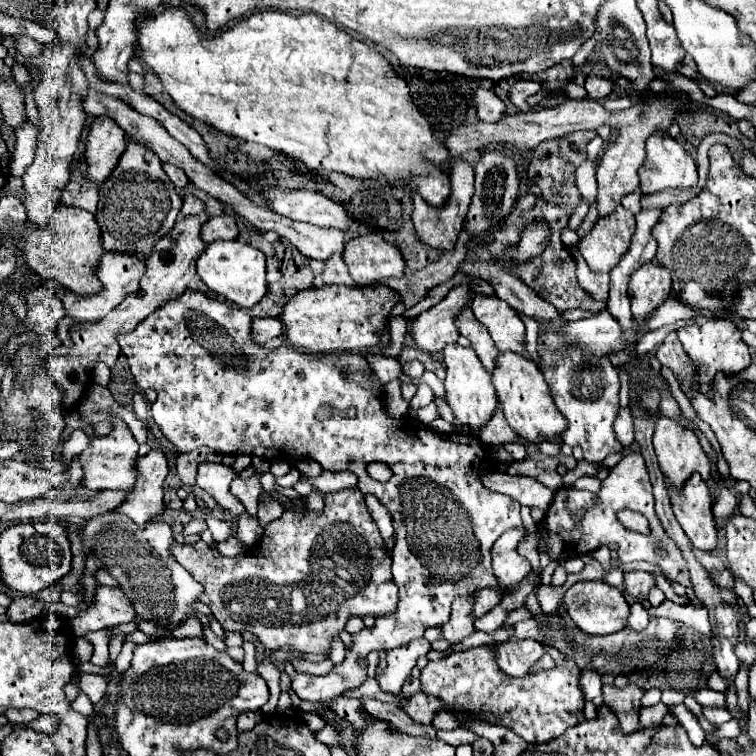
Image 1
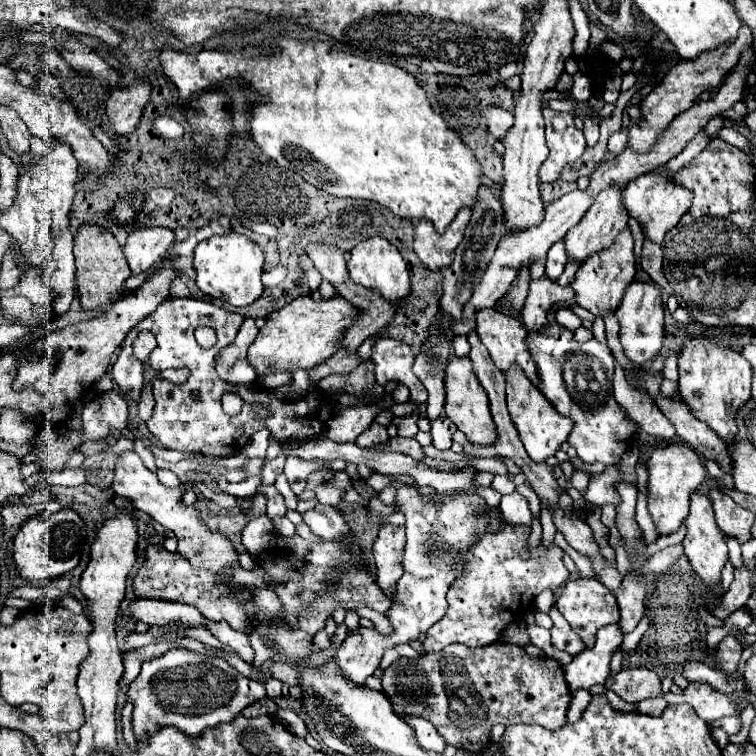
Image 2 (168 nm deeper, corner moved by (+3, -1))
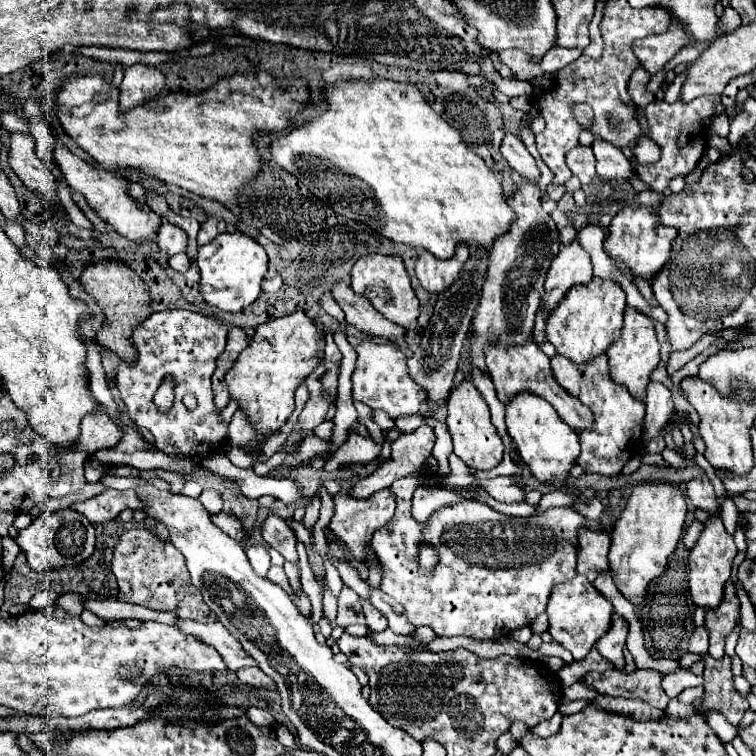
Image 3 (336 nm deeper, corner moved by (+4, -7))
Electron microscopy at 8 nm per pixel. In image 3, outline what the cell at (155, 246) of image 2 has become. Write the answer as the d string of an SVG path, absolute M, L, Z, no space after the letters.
M162 223L160 231L158 231L158 239L156 239L158 247L168 255L176 255L176 253L186 251L186 241L188 241L186 233L180 227L170 225L170 223Z

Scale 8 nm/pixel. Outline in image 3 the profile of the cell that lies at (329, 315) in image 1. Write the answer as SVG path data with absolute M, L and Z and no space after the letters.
M304 311L268 321L260 325L250 345L238 355L234 367L226 375L230 399L248 415L248 421L262 437L262 443L280 431L294 411L296 387L314 371L324 351L324 335L306 317Z

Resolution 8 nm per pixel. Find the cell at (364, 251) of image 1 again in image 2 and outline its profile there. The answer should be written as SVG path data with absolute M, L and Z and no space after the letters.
M371 237L371 239L357 243L347 261L347 269L355 283L369 287L369 289L379 289L383 297L389 297L389 301L401 301L403 297L409 295L411 281L409 281L407 263L403 261L401 253L383 237Z

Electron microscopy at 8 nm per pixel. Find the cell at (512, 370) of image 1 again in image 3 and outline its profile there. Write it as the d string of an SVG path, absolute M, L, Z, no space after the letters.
M530 393L514 397L506 407L506 427L516 443L520 459L530 467L532 475L540 483L568 479L570 469L580 455L580 439L570 431L570 427L566 427L566 423L562 423L562 419L558 419L558 413L550 403Z

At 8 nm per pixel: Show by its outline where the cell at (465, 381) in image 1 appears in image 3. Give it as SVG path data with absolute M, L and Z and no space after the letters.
M462 381L448 399L448 431L454 441L454 453L474 471L494 469L502 461L502 439L496 433L496 427L490 423L490 409L482 399L480 391L470 383Z

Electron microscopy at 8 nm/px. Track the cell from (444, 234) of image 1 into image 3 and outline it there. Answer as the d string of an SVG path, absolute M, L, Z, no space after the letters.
M458 245L456 255L452 259L436 259L428 251L424 251L416 261L416 275L420 279L420 285L434 295L444 293L462 273L464 263L468 261L470 253L466 245Z

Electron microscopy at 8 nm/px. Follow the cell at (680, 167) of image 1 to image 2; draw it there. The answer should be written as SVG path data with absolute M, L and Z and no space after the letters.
M657 171L645 173L637 179L631 179L627 183L625 191L623 191L623 205L625 205L627 213L641 223L643 233L647 235L647 239L651 239L655 243L663 241L665 233L679 223L679 219L691 207L691 199L693 199L691 189L685 189L683 185L677 185L671 177L663 177Z

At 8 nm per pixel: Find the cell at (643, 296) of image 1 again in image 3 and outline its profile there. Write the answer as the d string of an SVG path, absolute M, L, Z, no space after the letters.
M626 307L622 335L618 337L618 341L610 347L610 351L606 355L608 355L612 381L618 385L624 385L632 397L642 399L646 393L646 385L650 383L650 375L660 363L660 343L656 339L652 319L642 315L640 311L632 309L632 307Z

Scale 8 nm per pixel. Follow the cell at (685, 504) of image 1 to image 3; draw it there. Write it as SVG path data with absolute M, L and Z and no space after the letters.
M714 517L704 523L704 531L698 537L694 549L690 551L690 571L688 571L688 589L692 605L700 609L714 609L724 599L724 585L732 575L732 559L736 557L738 549L734 545L732 535L724 529L720 517Z

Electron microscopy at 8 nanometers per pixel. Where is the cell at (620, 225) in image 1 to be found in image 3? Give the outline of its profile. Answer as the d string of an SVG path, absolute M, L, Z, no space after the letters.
M592 279L586 287L574 287L574 291L570 291L570 295L556 307L554 315L550 315L548 323L546 323L546 312L539 308L535 319L533 340L540 345L548 339L556 347L558 355L568 357L576 365L588 363L590 359L604 355L606 349L618 339L622 329L624 309L626 309L626 295L618 283Z

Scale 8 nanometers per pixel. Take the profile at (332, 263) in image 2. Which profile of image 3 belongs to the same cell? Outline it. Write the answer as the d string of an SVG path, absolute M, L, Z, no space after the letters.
M342 281L334 285L332 297L338 301L342 311L346 313L348 325L354 325L364 335L386 337L386 339L394 341L400 349L408 349L408 345L404 341L404 335L406 335L404 327L398 327L398 325L390 323L388 319L384 319L382 315L378 315L378 311L374 311L374 307L370 307L370 303L366 303L366 299L354 295L354 291L350 287L346 287Z

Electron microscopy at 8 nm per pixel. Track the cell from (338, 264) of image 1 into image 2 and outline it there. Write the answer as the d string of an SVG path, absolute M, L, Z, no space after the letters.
M351 279L335 285L335 291L343 295L347 301L351 301L357 309L361 309L363 319L359 319L349 331L347 341L343 341L345 349L357 349L367 337L381 331L385 325L393 321L395 305L387 301L377 289L367 289L363 285L353 283Z

